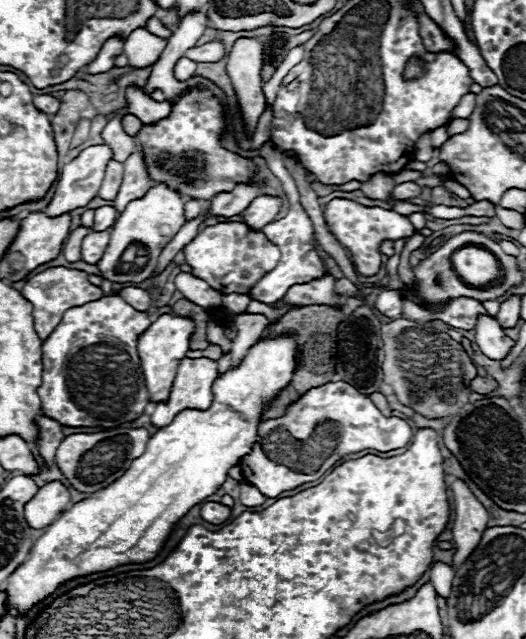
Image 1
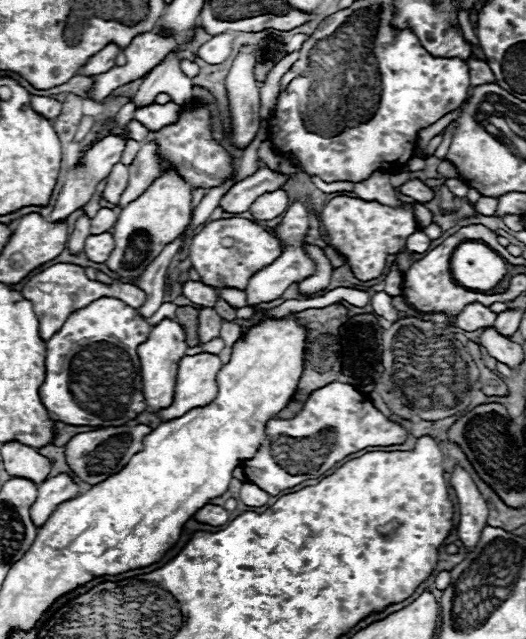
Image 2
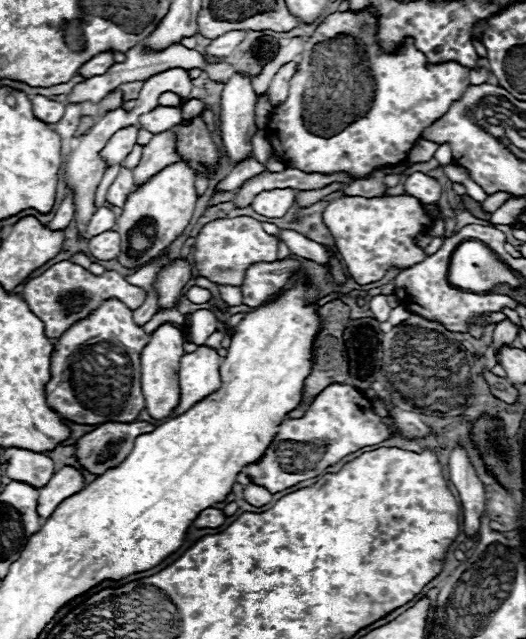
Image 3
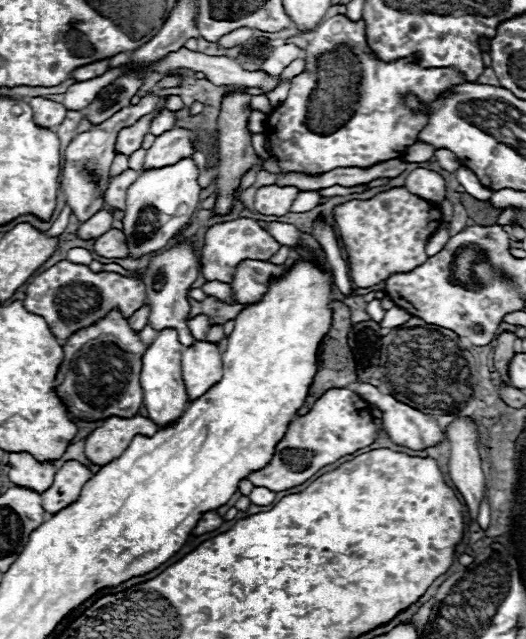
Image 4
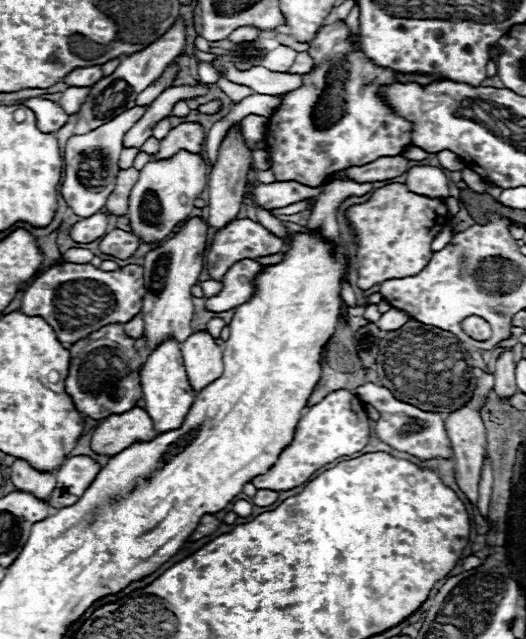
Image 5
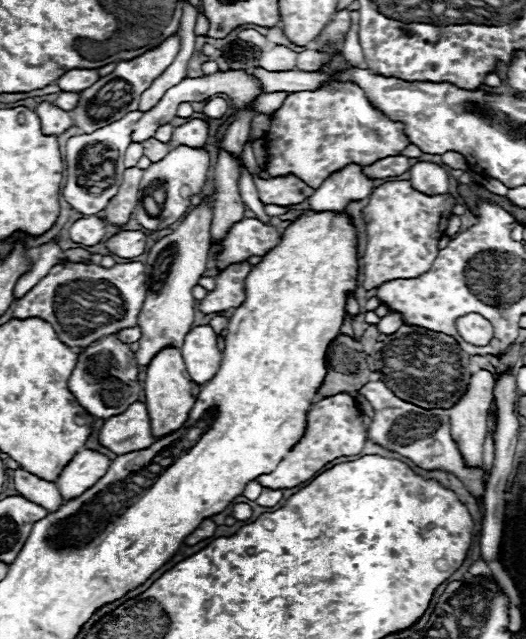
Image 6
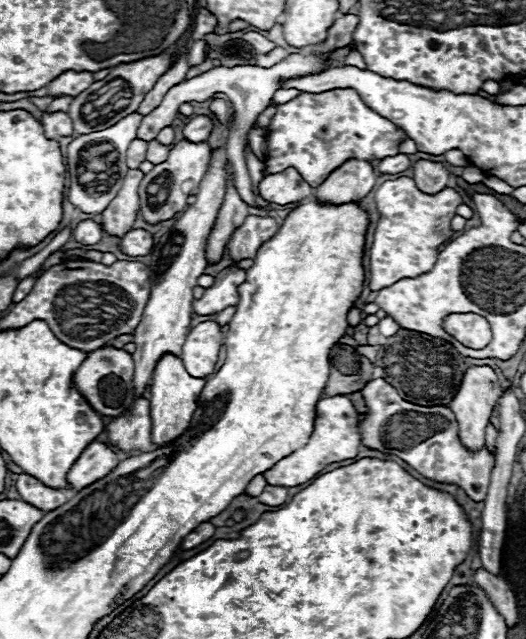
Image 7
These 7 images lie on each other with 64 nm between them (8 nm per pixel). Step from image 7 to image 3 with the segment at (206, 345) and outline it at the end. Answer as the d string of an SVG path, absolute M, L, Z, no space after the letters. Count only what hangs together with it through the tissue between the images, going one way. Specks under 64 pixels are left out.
M198 346L194 352L186 352L180 358L180 404L174 416L186 412L186 408L192 408L202 396L208 396L220 386L220 364L222 358L208 346Z

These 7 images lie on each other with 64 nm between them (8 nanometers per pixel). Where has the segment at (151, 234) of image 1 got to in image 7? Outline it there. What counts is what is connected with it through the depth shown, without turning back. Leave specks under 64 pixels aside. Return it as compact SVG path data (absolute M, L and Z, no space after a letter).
M182 138L176 146L172 146L168 160L162 164L156 164L148 174L144 174L144 180L140 184L140 214L146 218L146 222L162 222L170 220L176 214L180 214L188 204L188 196L194 196L200 188L202 178L208 172L212 148L208 142L190 142Z

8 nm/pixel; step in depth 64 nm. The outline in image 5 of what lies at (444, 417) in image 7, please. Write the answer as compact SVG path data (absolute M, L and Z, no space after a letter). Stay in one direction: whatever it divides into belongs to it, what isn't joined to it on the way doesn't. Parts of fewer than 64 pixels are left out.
M366 382L364 386L358 386L354 390L354 394L362 400L372 404L378 412L380 418L374 424L374 436L378 436L384 444L392 446L394 450L406 452L416 456L418 460L426 462L430 458L452 458L452 446L450 446L450 438L446 434L446 426L444 426L444 418L440 412L424 412L412 404L400 402L392 396L392 392L384 386Z

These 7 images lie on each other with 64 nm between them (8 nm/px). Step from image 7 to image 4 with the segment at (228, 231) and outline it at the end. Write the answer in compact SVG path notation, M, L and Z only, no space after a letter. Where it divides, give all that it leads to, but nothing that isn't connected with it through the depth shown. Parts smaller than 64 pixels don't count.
M230 94L224 98L222 102L222 110L218 116L218 156L220 156L220 164L218 164L218 174L216 174L216 204L214 204L214 212L218 216L226 216L232 212L234 208L234 192L240 186L242 176L246 174L248 168L252 168L258 162L258 156L250 144L252 134L248 132L246 124L248 124L248 116L250 116L250 94Z

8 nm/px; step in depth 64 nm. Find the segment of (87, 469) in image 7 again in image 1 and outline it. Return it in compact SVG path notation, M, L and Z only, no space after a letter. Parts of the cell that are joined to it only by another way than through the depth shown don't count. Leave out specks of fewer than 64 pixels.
M58 480L44 484L38 494L26 504L26 520L30 528L44 528L70 504L70 488Z

